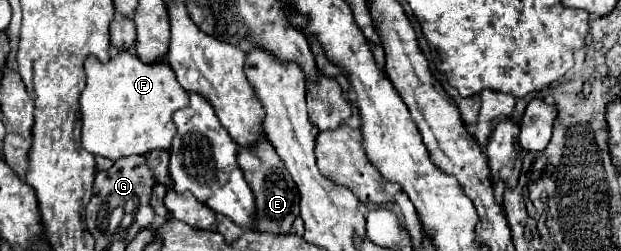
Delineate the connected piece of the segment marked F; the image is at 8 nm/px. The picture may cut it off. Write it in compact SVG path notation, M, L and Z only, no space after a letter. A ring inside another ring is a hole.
M123 49L107 63L89 55L85 73L87 85L79 99L79 113L83 123L81 143L89 153L117 161L127 155L145 155L153 149L171 147L177 135L171 117L177 109L187 107L189 93L179 87L173 69L165 61L145 65L137 55Z

